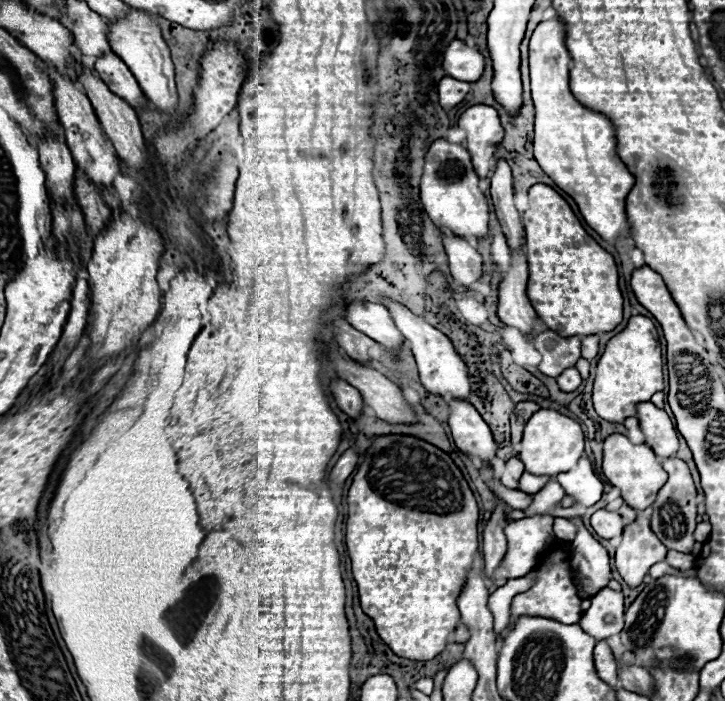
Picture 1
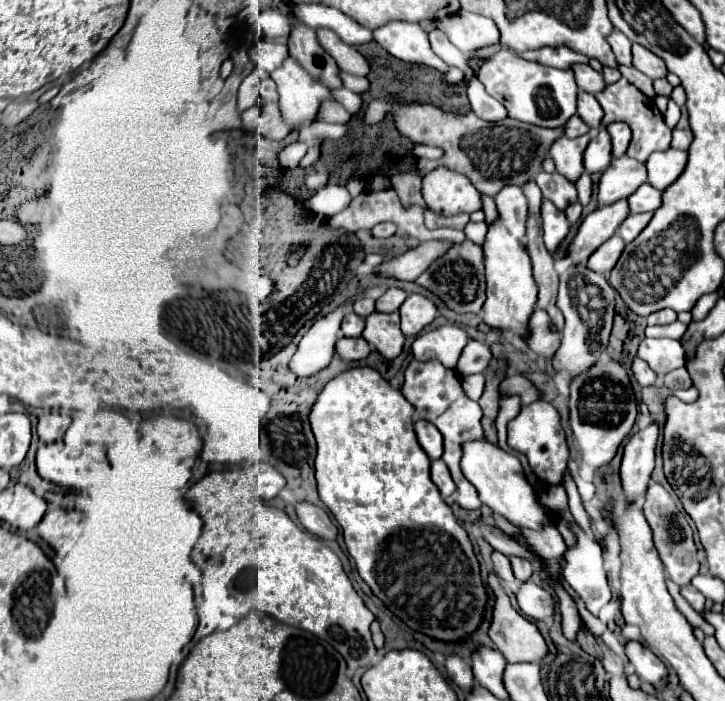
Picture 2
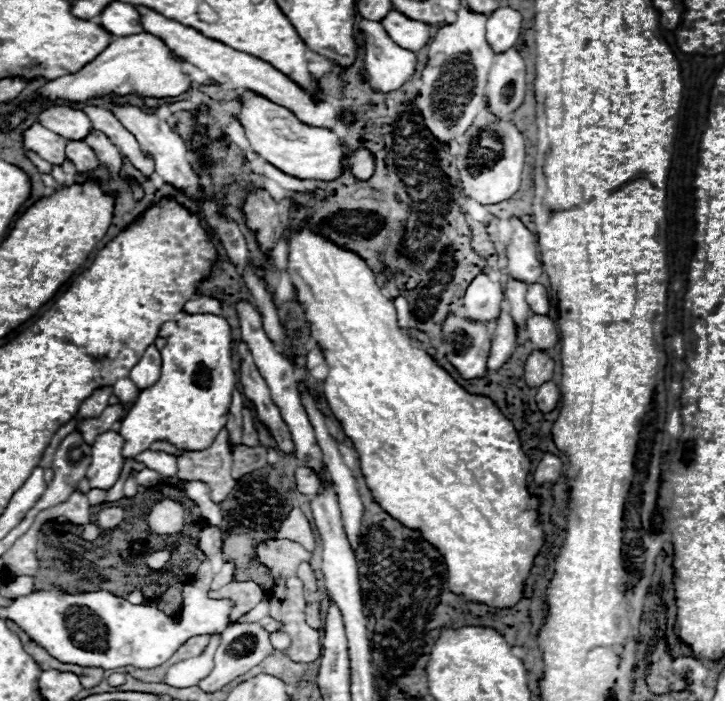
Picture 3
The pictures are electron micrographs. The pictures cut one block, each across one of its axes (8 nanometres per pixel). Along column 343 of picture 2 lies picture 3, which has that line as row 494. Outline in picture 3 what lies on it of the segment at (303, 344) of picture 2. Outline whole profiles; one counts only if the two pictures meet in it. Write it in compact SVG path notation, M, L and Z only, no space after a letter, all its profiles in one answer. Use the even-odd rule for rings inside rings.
M300 466L296 470L296 488L298 488L298 492L302 492L306 496L316 496L322 490L322 482L312 468Z

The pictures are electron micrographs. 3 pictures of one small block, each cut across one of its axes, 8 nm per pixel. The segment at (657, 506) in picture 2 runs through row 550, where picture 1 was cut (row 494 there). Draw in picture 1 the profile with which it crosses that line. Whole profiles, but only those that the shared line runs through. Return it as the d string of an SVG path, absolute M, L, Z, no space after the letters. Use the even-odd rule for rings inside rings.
M668 458L662 462L664 470L668 472L668 482L660 488L654 506L654 514L652 514L652 530L654 534L660 538L660 542L668 548L668 550L676 550L676 552L692 552L696 540L694 540L694 530L696 530L696 486L692 480L692 474L686 466L684 460L680 458Z

